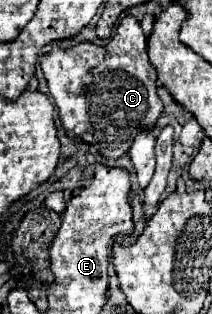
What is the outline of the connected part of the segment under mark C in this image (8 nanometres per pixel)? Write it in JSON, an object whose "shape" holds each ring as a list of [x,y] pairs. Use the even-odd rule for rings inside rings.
{"shape":[[[133,16],[123,18],[123,22],[117,26],[117,34],[109,40],[105,48],[95,46],[91,42],[81,42],[71,50],[53,48],[51,54],[45,54],[41,58],[41,70],[45,74],[49,94],[55,100],[55,106],[59,110],[59,120],[67,136],[95,146],[99,154],[103,154],[105,158],[117,160],[125,156],[135,136],[143,130],[151,130],[163,112],[163,104],[157,96],[157,84],[155,84],[157,74],[147,60],[147,40],[139,22]],[[77,126],[85,126],[85,132],[79,136],[75,134]]]}

